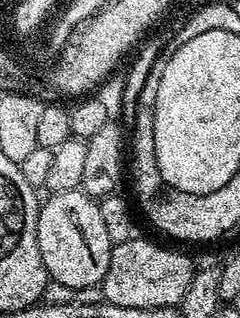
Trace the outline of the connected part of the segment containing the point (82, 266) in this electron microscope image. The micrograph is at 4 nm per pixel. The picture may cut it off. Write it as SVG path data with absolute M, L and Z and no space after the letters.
M77 190L74 192L63 192L62 194L58 194L57 196L49 195L47 197L48 201L45 202L41 208L38 208L36 212L36 242L38 244L38 250L42 256L42 262L44 263L44 269L48 271L51 283L61 284L64 288L92 288L94 289L101 283L104 275L107 274L107 268L111 264L111 256L112 256L112 248L113 243L110 238L108 231L106 230L106 226L102 222L102 218L100 217L99 207L88 196L84 194L84 192Z

